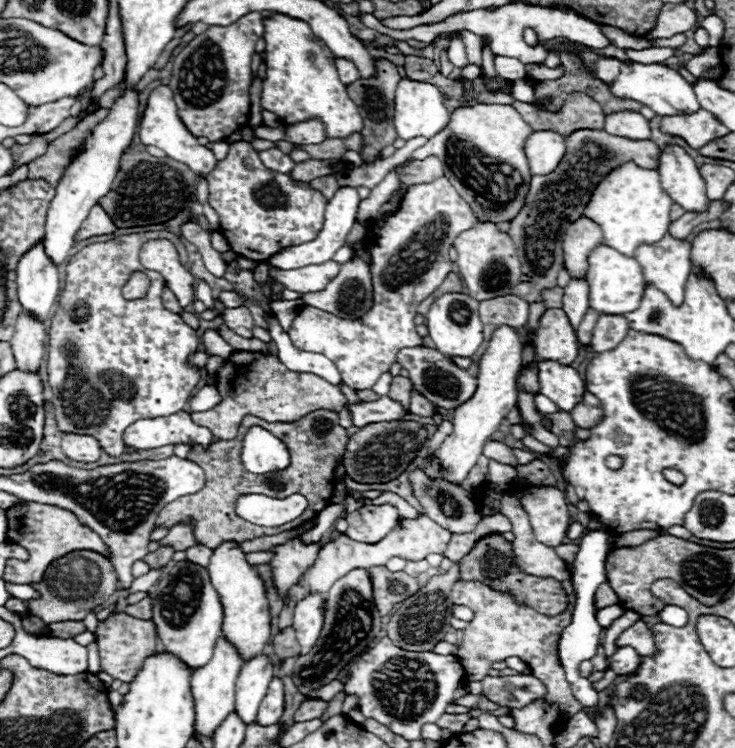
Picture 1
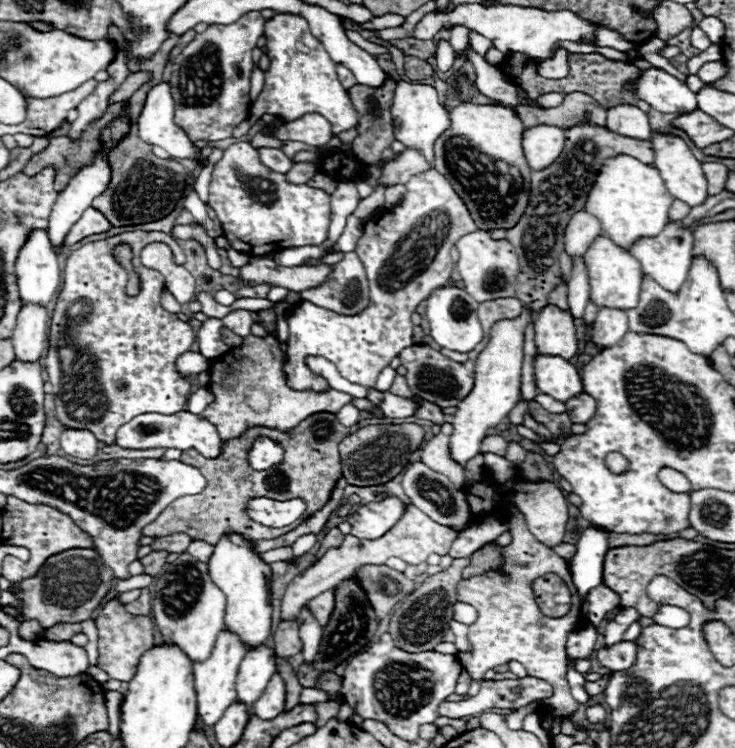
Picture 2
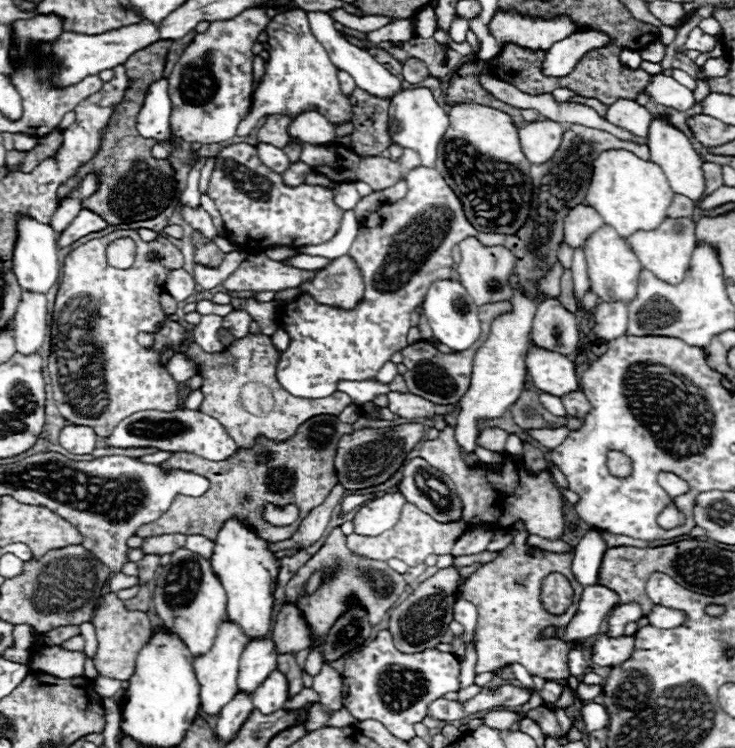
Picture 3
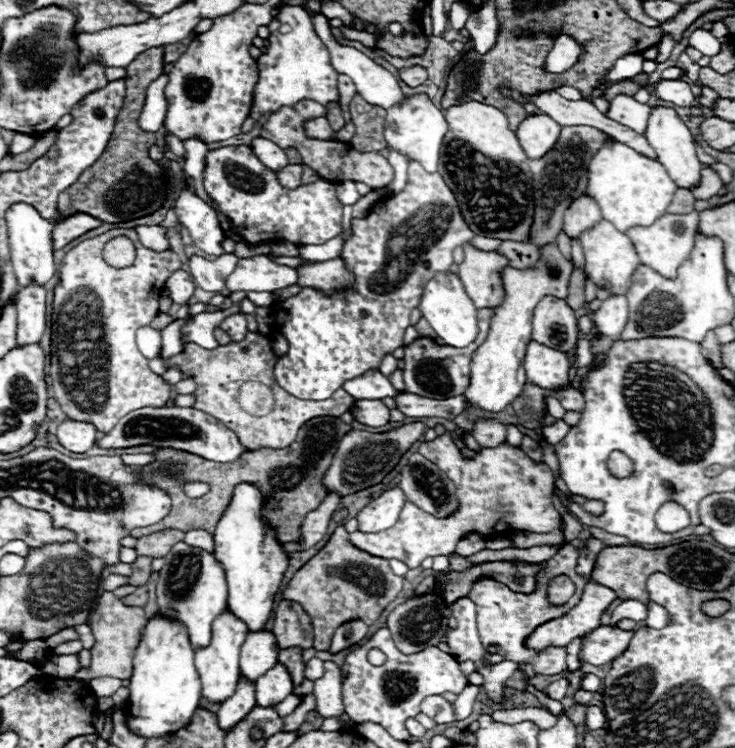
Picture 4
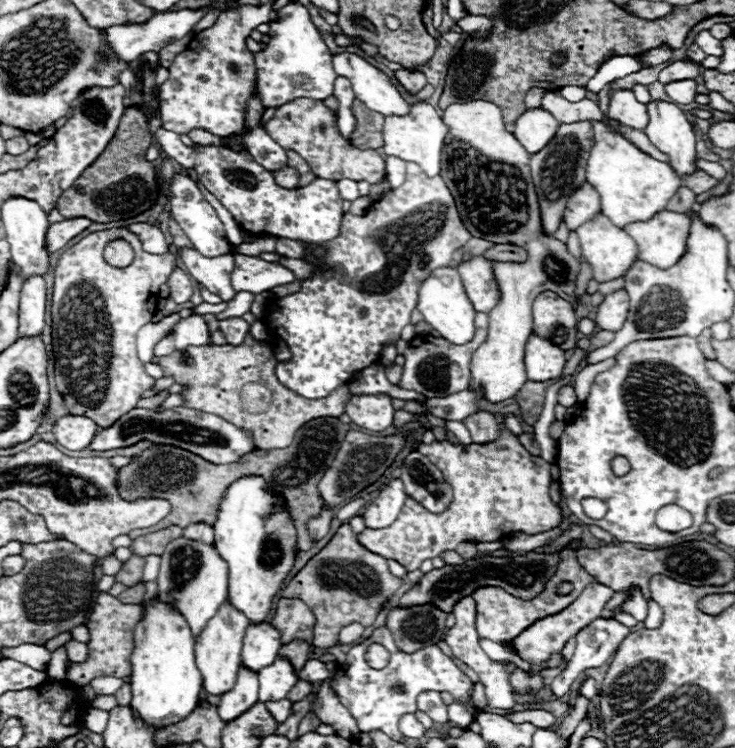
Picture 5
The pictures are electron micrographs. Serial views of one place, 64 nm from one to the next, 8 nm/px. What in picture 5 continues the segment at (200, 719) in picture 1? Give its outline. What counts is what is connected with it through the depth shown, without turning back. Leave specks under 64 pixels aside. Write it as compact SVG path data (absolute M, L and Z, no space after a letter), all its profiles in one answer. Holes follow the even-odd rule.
M226 600L218 612L210 618L210 622L206 624L206 628L202 630L202 634L196 640L196 664L198 670L202 674L204 680L204 688L212 694L224 694L228 690L232 690L240 664L242 664L242 640L246 634L250 620L236 610L230 600Z

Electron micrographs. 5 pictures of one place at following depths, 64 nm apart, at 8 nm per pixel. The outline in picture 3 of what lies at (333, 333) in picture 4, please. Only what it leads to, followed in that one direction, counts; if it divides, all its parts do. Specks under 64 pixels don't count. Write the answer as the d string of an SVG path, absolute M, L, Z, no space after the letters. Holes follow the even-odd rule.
M418 166L410 170L410 174L406 176L406 184L408 192L402 200L382 204L374 214L370 214L358 224L358 236L354 238L354 244L348 250L364 278L364 300L354 310L344 310L336 306L318 304L310 294L302 294L282 308L280 320L284 322L284 330L290 336L290 346L286 352L282 352L276 366L276 374L280 386L290 394L298 398L326 398L336 392L338 380L376 378L384 362L388 362L394 352L406 348L410 314L416 306L422 304L428 286L438 278L452 276L452 248L464 238L478 234L466 220L458 196L450 190L450 186L438 174L438 170Z

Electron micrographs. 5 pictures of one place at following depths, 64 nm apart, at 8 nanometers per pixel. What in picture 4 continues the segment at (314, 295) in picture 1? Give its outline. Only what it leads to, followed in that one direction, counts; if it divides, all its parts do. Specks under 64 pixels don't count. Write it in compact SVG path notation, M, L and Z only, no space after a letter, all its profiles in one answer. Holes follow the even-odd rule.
M340 258L300 264L296 266L296 272L298 272L298 286L302 288L314 286L316 290L322 290L326 294L338 288L346 288L354 280L354 276L344 268L344 262Z

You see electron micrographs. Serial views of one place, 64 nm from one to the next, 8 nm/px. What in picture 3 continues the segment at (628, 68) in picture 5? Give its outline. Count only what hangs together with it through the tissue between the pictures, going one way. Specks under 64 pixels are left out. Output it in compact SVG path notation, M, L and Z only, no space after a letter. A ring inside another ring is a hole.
M624 50L624 52L620 54L620 62L622 62L624 66L630 66L630 70L638 70L638 68L640 68L642 58L640 58L640 54L638 54L638 52Z

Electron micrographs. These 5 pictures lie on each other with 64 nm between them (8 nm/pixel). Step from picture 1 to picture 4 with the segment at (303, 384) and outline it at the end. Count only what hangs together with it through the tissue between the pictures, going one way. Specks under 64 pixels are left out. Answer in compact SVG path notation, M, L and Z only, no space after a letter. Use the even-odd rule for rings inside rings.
M248 332L242 342L232 342L226 346L218 346L214 350L200 348L196 344L186 344L186 348L166 360L166 368L176 366L184 378L192 378L196 382L196 402L194 408L220 418L220 422L226 422L232 430L236 430L238 438L242 438L242 444L248 450L258 450L258 448L286 448L294 442L296 432L300 426L316 416L342 416L346 410L350 410L354 398L338 388L328 400L324 402L312 402L312 400L300 400L288 394L284 388L278 386L274 378L274 364L276 364L276 354L270 346L270 340L264 336L258 336L254 332ZM244 382L264 382L266 386L272 388L274 392L274 408L268 416L252 416L246 414L240 404L238 404L238 392Z

